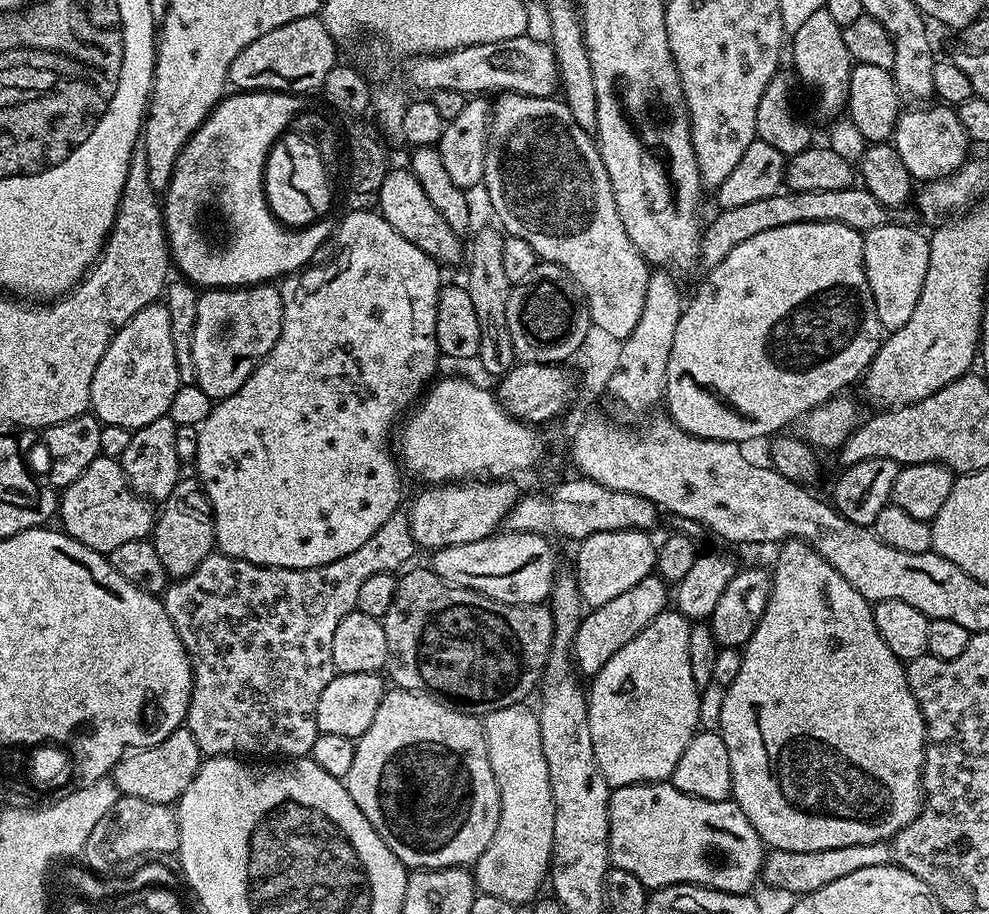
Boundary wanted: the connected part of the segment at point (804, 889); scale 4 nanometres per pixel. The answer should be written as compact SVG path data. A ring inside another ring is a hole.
M888 842L838 846L834 850L818 850L817 852L772 850L764 857L762 880L772 888L785 888L788 892L796 892L795 894L807 894L830 882L838 882L838 878L846 878L846 874L854 874L854 870L866 870L866 866L882 866L890 863L893 863L892 846Z

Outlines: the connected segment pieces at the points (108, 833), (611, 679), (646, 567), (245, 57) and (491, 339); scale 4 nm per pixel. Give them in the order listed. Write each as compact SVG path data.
M133 796L117 797L113 808L113 818L105 818L90 830L90 838L86 838L86 846L82 860L94 873L108 874L112 868L112 860L120 864L123 860L142 858L164 858L167 852L175 853L180 846L177 818L171 805L150 803L145 799Z
M665 610L655 620L651 620L638 635L630 638L630 642L626 642L626 646L622 646L622 650L618 650L618 654L614 654L614 658L610 658L610 662L606 662L606 666L602 666L602 670L598 670L598 674L591 677L590 687L586 692L590 738L594 742L594 758L598 762L598 770L602 778L606 778L609 789L631 784L659 784L672 777L674 766L678 766L678 758L682 758L682 750L690 746L692 737L700 728L700 694L701 689L697 688L694 682L694 674L690 674L690 622L681 612Z
M610 530L602 534L590 534L590 538L579 541L574 575L580 599L589 609L606 606L606 602L618 598L618 594L638 586L642 578L653 575L658 544L650 537L648 532L638 530Z
M319 15L298 18L262 34L262 38L254 38L254 42L230 62L228 82L236 90L305 94L311 88L319 89L323 85L326 74L330 74L338 62L336 48L337 41L332 39Z
M499 227L484 228L476 237L466 252L466 265L468 264L468 281L466 287L470 294L470 302L474 302L474 314L478 317L478 330L482 330L482 342L478 342L478 364L481 364L493 378L505 376L517 363L514 354L514 342L510 342L510 322L506 318L506 302L510 302L513 285L510 278L506 278L502 263L502 242L505 233Z

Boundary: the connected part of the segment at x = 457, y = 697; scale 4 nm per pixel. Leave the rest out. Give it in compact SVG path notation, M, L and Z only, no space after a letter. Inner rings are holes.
M409 567L397 579L394 602L390 602L390 610L386 612L382 621L386 630L386 650L388 651L387 679L395 687L407 692L423 692L437 698L443 698L447 703L459 708L461 712L469 712L471 716L477 718L484 717L487 712L502 710L506 706L525 703L529 699L527 696L531 692L533 695L537 691L540 677L544 675L544 667L550 654L550 646L554 638L554 618L551 607L544 604L503 604L497 600L491 600L488 596L482 595L481 592L475 592L469 588L456 588L452 584L447 584L442 578L436 576L431 567L416 567Z

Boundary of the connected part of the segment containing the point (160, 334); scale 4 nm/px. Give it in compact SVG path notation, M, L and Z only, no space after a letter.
M157 302L138 310L110 342L94 382L90 382L90 408L101 425L113 424L138 429L168 415L170 402L180 388L178 358L174 358L174 334L170 330L170 310Z

